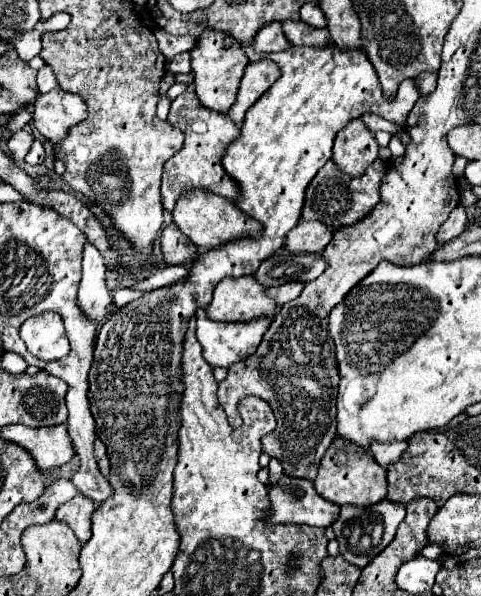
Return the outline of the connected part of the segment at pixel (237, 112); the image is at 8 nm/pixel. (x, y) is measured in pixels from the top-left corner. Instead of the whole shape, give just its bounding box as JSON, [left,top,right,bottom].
[228,60,280,126]

